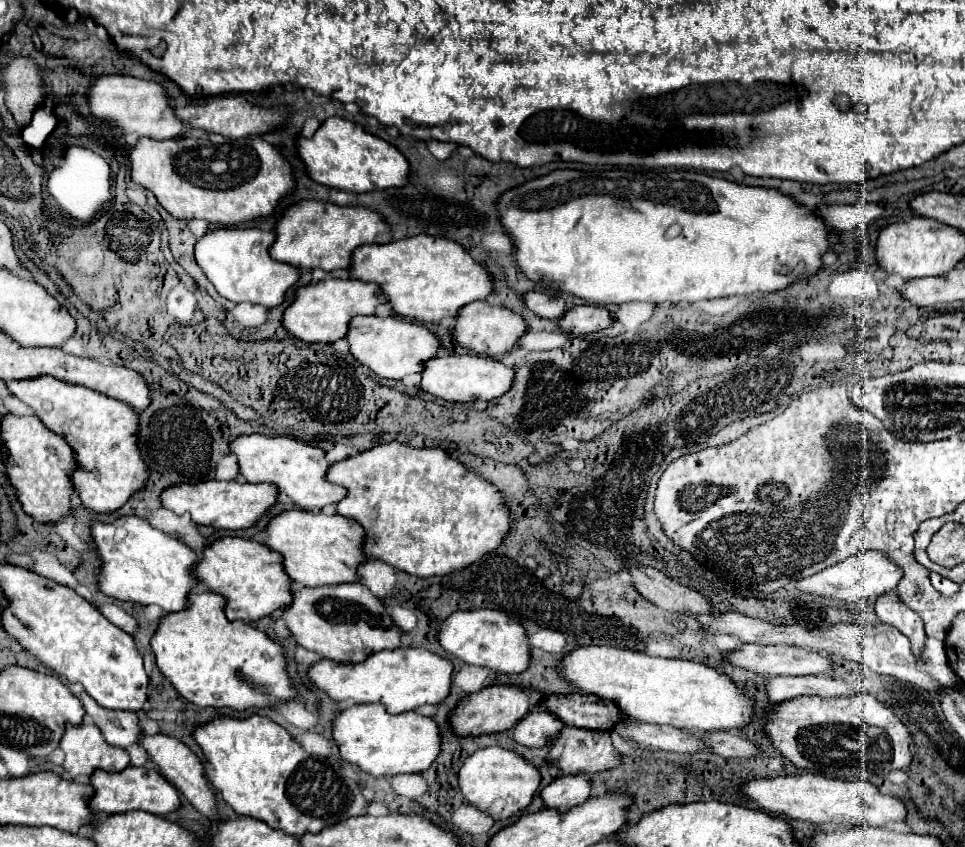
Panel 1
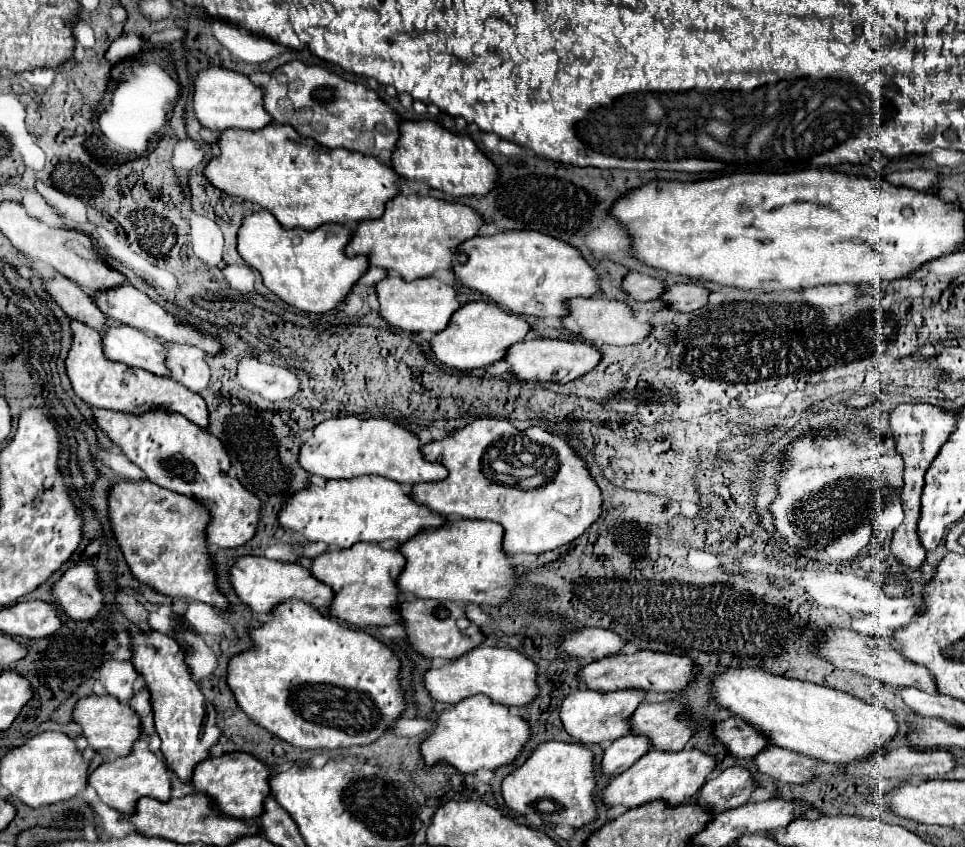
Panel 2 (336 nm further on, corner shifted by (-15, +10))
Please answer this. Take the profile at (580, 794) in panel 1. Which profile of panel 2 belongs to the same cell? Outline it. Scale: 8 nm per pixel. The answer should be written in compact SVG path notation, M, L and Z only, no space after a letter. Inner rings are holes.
M627 734L615 740L609 748L605 748L603 756L603 772L605 774L621 774L629 770L647 750L651 748L651 740L643 734Z

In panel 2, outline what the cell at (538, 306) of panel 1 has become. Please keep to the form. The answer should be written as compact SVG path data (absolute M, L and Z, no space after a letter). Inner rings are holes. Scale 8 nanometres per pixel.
M631 272L623 280L623 290L633 300L655 300L655 298L661 298L665 288L667 288L665 282L661 282L659 278L653 278L653 276L647 276L647 274L639 274L639 272Z

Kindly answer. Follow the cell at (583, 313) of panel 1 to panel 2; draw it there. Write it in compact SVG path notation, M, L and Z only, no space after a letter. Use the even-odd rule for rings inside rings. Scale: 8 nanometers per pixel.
M673 284L663 294L663 300L671 304L671 308L679 312L695 312L709 302L709 290L703 284Z

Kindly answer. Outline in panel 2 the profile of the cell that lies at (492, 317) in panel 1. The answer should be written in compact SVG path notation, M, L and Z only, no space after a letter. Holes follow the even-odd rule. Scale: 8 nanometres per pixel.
M573 298L569 300L569 316L563 318L563 324L571 336L583 338L593 344L613 344L613 346L629 346L643 342L653 326L649 322L641 322L635 318L635 312L627 302L607 300L607 298Z

